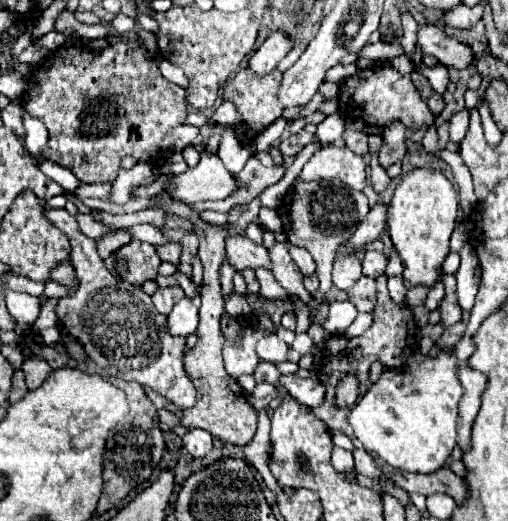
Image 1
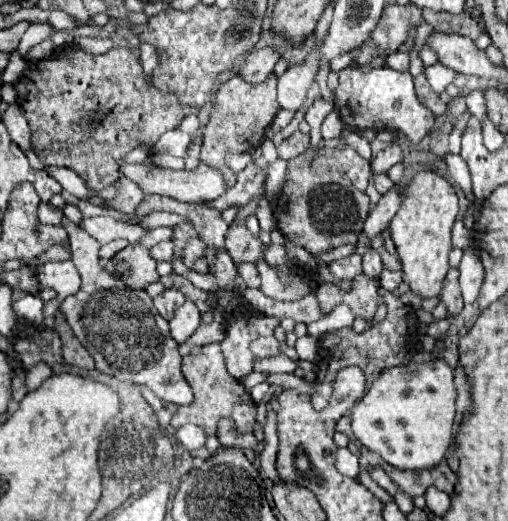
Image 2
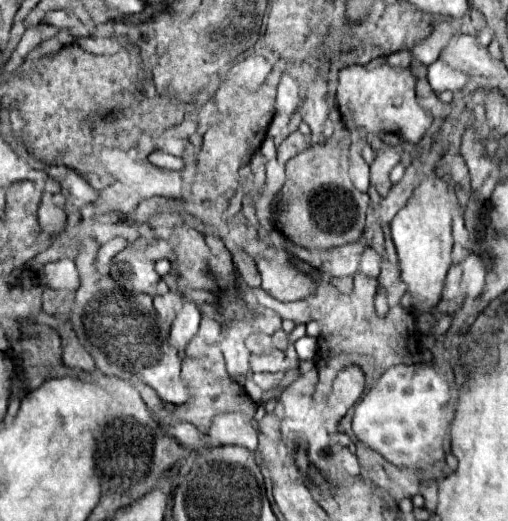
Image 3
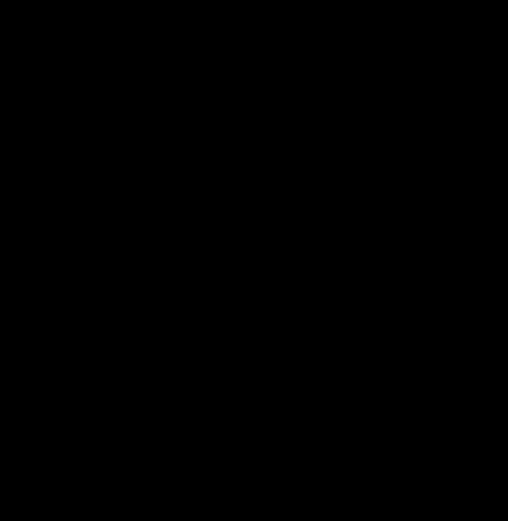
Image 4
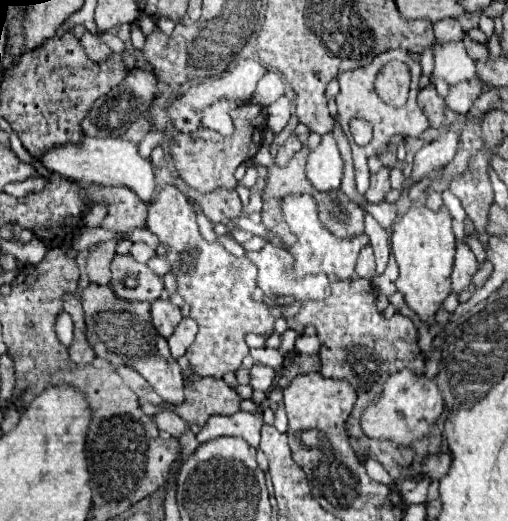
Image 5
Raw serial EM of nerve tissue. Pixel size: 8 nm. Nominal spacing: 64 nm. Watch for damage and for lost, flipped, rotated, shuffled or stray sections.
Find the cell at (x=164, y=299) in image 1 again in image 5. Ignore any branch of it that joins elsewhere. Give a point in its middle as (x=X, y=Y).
(x=165, y=316)

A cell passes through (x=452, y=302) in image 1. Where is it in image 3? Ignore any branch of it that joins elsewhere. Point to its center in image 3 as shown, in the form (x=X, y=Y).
(x=454, y=290)

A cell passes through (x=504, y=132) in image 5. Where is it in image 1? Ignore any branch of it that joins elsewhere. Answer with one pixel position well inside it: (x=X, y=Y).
(x=506, y=111)

